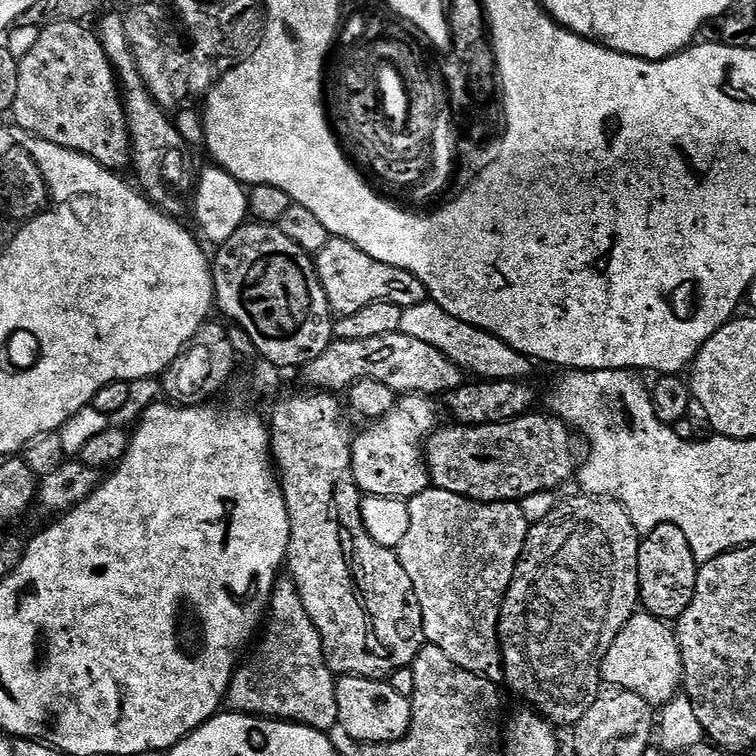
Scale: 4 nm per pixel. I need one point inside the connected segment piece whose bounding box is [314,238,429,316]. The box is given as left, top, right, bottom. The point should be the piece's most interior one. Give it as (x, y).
(352, 279)

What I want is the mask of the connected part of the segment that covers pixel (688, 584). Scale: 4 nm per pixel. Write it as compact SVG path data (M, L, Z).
M662 523L645 533L638 556L639 596L643 611L665 622L678 620L693 601L699 563L690 550L686 534L673 523Z

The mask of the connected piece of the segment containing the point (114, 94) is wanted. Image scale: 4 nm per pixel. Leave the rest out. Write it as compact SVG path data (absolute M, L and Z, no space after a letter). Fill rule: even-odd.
M58 20L55 24L43 25L35 33L36 41L29 46L28 53L19 57L18 98L14 98L10 116L16 119L20 132L29 132L46 142L54 142L54 146L89 156L103 168L124 170L120 168L127 164L129 167L133 155L120 81L116 79L110 58L106 58L106 50L99 35L93 29L91 32L84 27L88 26L74 20Z

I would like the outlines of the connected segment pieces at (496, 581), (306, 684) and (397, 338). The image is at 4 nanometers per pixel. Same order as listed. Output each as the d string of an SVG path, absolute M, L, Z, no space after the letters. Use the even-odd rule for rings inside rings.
M429 487L408 501L410 530L402 538L398 555L407 577L413 582L414 593L422 610L424 639L438 646L440 656L461 672L473 672L487 680L504 679L504 660L500 657L500 603L514 578L514 570L526 542L530 522L523 507L510 500L483 504L450 490Z
M290 578L277 579L272 587L272 597L268 600L266 627L259 637L260 645L252 652L248 661L241 663L232 674L228 684L226 704L233 712L244 716L263 716L265 720L286 720L289 724L310 726L325 734L338 725L338 700L336 698L337 677L328 668L323 654L322 638L314 622L302 606L302 598Z
M405 332L382 334L382 338L361 338L359 342L346 342L333 339L332 345L318 358L303 365L304 380L309 389L323 390L333 394L343 393L352 384L362 378L374 378L374 382L383 382L397 394L415 394L418 396L443 397L458 390L466 383L466 373L458 367L442 350L422 342L419 338L410 338Z

